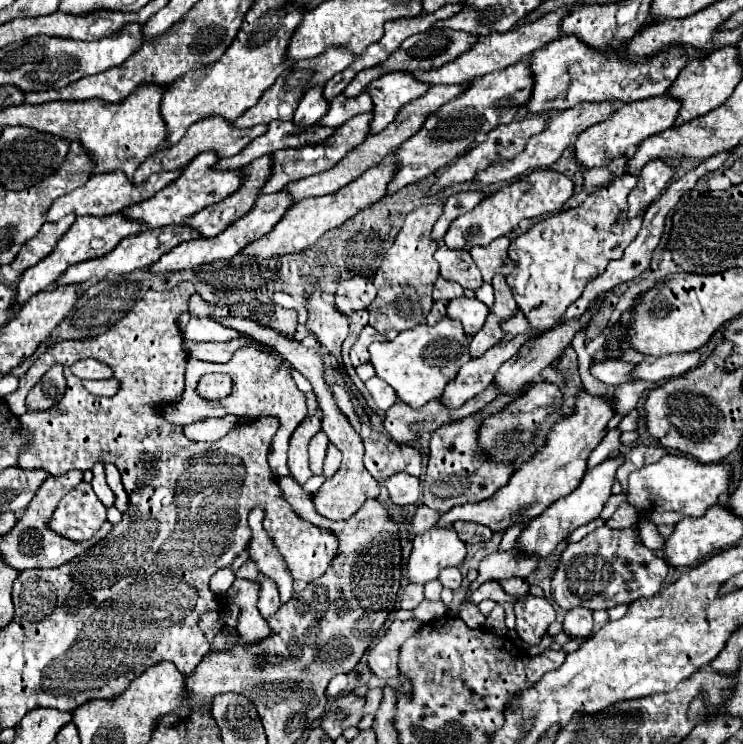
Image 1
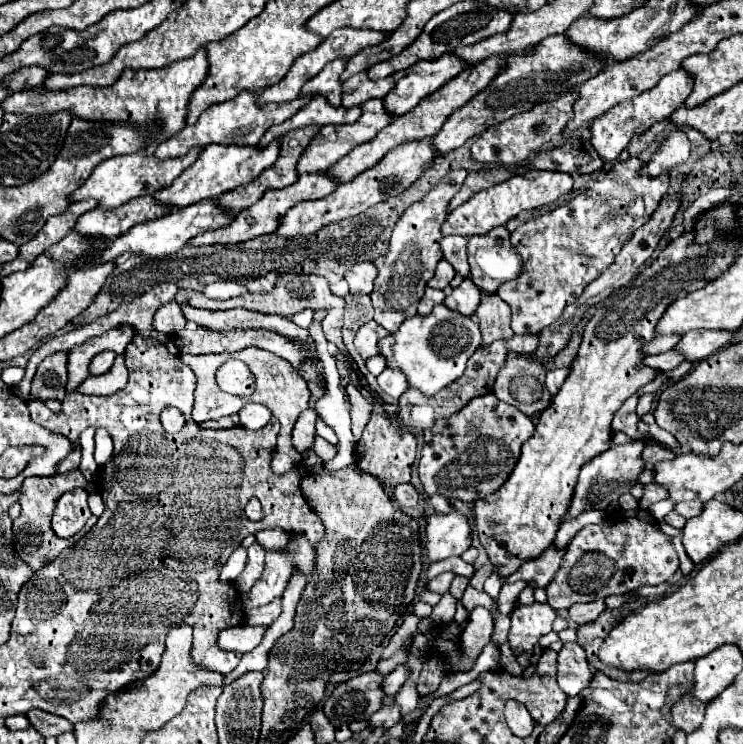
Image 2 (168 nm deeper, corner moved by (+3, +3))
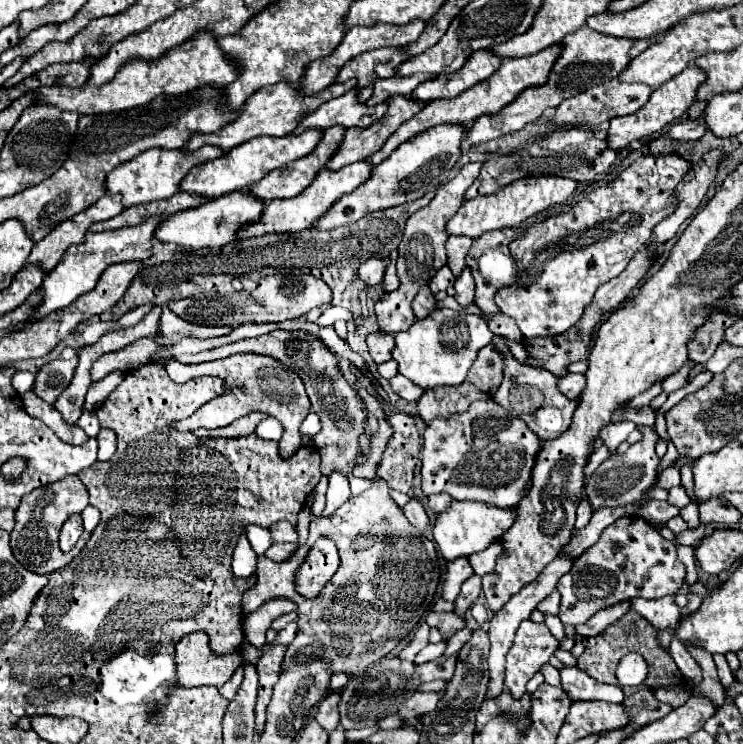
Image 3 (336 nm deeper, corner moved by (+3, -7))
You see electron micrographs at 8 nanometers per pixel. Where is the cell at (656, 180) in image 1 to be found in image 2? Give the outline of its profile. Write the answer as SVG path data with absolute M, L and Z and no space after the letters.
M671 132L669 138L659 146L659 150L653 154L653 158L639 170L641 176L661 176L663 172L669 172L675 166L685 164L689 158L689 140L683 132Z

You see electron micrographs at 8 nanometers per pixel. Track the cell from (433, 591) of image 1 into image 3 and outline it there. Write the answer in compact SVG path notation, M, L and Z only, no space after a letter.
M461 556L453 562L449 562L447 566L447 576L445 576L445 582L443 582L443 598L445 600L455 600L459 590L461 590L461 584L473 576L473 568L469 564L469 558Z

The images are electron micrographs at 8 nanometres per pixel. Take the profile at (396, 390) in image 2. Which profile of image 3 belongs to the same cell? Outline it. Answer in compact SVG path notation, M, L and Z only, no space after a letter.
M397 374L397 376L391 380L391 386L393 386L393 390L395 390L401 398L405 398L405 400L409 400L409 402L419 400L421 394L425 392L425 390L421 390L417 384L413 384L409 378L405 378L405 376L401 376L401 374Z

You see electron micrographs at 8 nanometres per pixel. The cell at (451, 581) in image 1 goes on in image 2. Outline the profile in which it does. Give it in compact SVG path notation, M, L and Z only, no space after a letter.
M455 576L455 580L451 582L451 588L449 588L449 592L451 592L451 594L457 598L457 600L461 600L461 596L463 596L463 592L465 592L467 584L469 584L469 578Z

